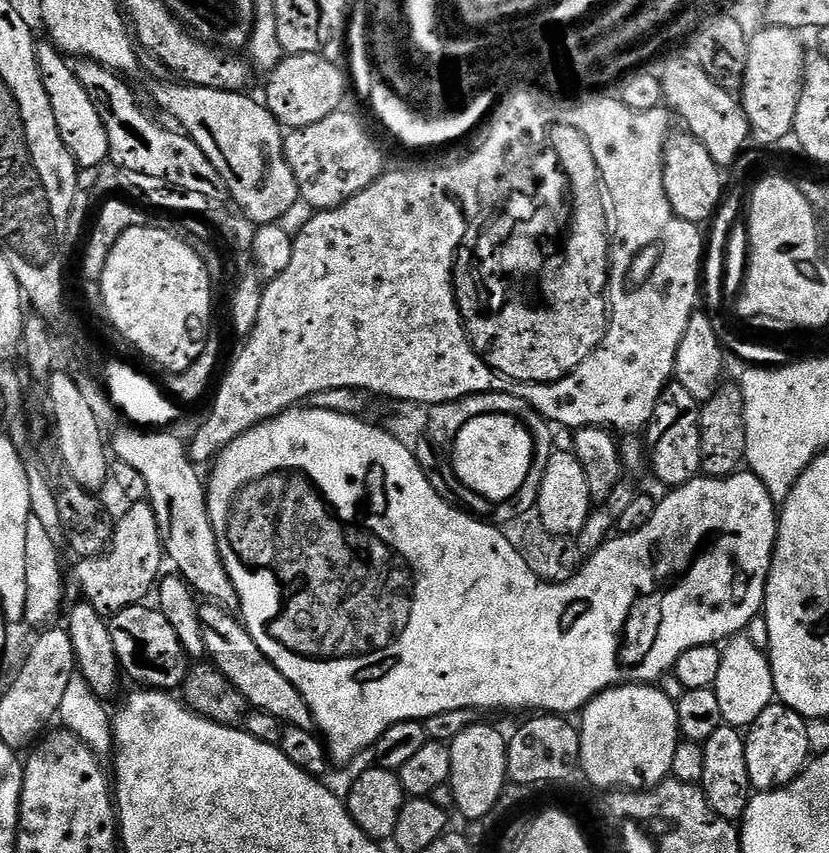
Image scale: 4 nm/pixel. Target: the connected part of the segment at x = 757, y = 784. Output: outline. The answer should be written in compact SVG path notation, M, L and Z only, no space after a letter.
M781 702L768 704L762 714L758 714L758 718L751 721L749 728L752 729L746 732L745 750L753 789L784 788L807 769L813 755L812 736L808 733L808 727L809 721L802 714Z

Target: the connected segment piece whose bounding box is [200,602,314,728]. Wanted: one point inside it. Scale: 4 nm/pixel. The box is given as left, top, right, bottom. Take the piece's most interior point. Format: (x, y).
(268, 690)

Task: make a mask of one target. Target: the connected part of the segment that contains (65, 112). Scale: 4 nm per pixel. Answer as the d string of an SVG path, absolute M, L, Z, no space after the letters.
M41 43L38 48L38 59L44 85L48 90L48 97L52 102L52 109L55 112L65 146L72 152L72 156L81 169L96 167L99 169L110 156L108 126L101 105L89 92L87 86L76 76L75 67L64 61L67 59L55 44Z

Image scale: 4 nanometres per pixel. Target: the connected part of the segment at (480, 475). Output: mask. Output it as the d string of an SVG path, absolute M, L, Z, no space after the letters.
M486 413L466 422L454 441L452 468L477 497L503 502L517 495L530 474L536 457L532 430L523 419L506 413Z

